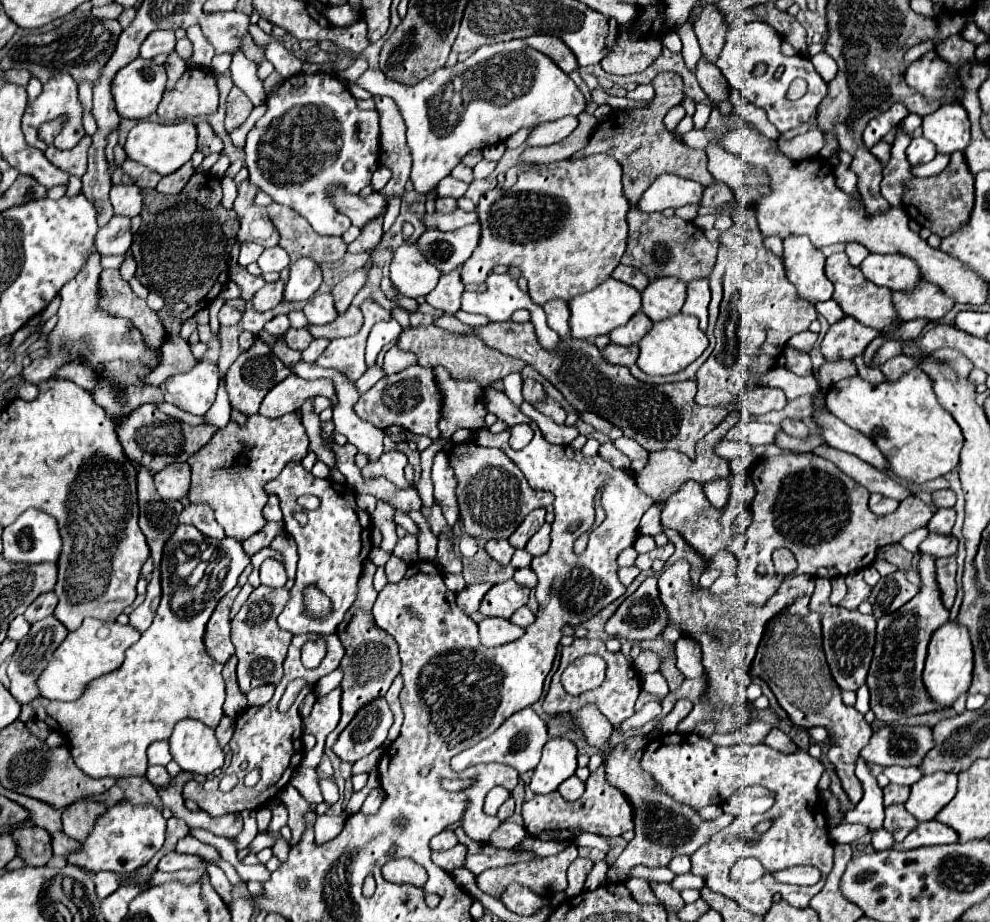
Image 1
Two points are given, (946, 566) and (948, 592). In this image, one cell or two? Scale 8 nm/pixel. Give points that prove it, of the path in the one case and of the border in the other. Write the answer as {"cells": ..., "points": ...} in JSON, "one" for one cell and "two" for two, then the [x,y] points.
{"cells":"one","points":[[944,579]]}

